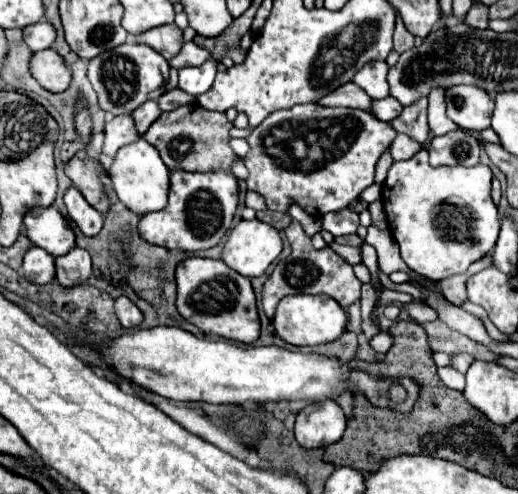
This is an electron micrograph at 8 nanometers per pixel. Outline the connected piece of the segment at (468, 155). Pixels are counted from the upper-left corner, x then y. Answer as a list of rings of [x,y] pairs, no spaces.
[[[447,132],[443,136],[435,136],[429,146],[429,164],[461,164],[475,166],[479,162],[479,140],[465,132]]]

